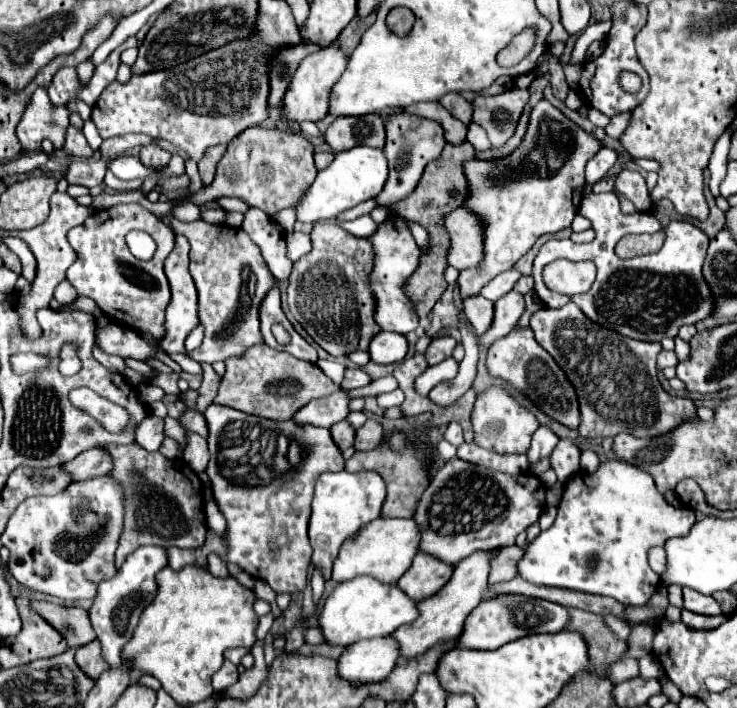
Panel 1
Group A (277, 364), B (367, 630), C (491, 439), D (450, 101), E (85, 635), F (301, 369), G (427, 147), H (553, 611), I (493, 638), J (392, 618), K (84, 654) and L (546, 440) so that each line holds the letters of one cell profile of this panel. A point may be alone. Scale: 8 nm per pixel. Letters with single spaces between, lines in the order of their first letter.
A F
B J
C
D
E
G
H I
K
L

